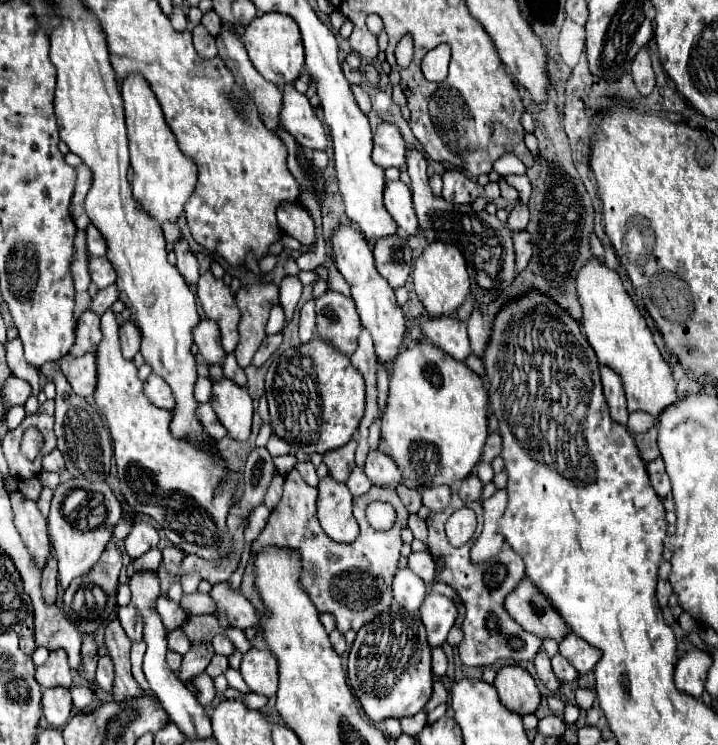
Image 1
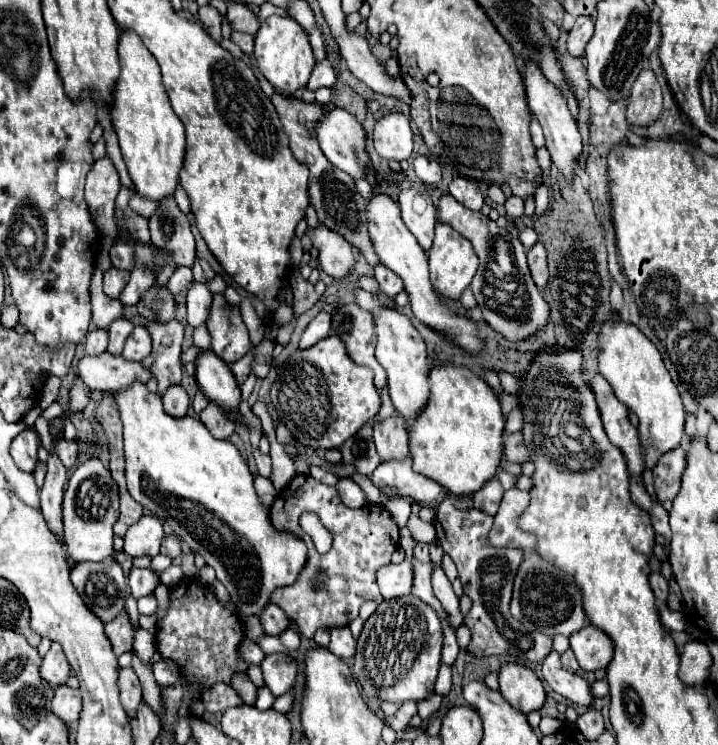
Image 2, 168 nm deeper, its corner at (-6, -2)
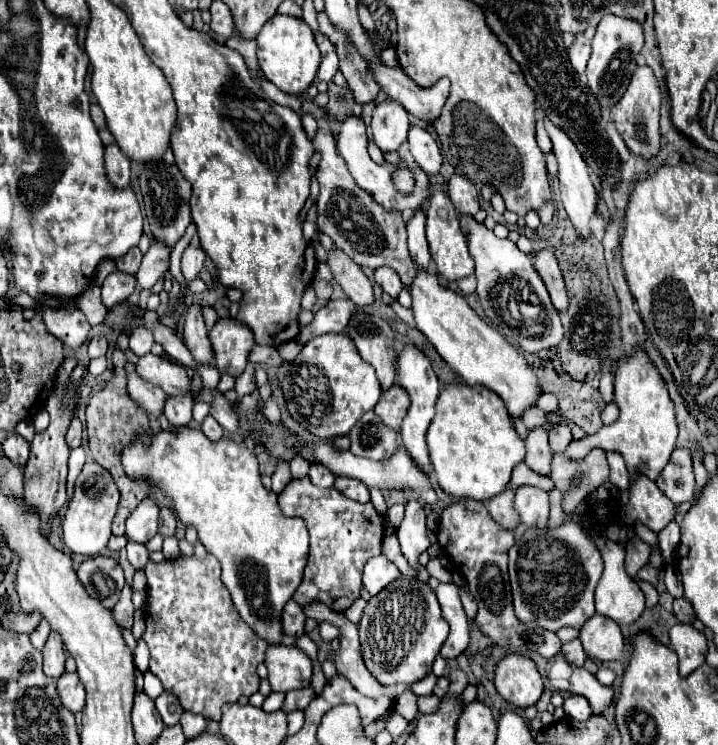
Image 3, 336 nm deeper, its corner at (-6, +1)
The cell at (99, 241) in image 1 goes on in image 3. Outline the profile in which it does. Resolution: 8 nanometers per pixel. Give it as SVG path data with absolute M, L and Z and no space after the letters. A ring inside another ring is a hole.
M139 248L129 250L129 254L125 254L123 258L115 260L115 264L117 264L117 270L135 276L137 270L139 270L139 264L141 264L141 252L139 252Z

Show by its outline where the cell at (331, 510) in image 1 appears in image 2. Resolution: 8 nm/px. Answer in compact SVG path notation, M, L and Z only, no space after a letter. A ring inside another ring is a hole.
M339 479L335 489L337 489L337 493L345 505L349 505L349 507L365 505L365 495L363 495L361 487L357 483L353 483L351 479Z

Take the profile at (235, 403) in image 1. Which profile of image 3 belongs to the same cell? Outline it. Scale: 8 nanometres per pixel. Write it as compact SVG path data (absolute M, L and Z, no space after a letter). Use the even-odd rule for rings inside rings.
M193 302L185 312L183 340L199 362L213 364L213 350L209 350L207 328L205 328L205 322L203 322L203 312L201 312L199 302Z

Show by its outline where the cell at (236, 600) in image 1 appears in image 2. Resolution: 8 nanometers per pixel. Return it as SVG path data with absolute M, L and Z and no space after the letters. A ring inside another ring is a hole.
M273 603L265 605L265 609L259 613L259 621L261 621L263 631L265 631L267 635L277 635L277 633L281 633L283 629L287 629L287 625L289 625L289 619L287 619L287 617L281 613L281 609L277 609L277 605L273 605Z

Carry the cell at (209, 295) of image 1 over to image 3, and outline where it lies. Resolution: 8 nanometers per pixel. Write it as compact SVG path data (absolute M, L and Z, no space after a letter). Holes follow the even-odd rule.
M225 318L219 320L209 332L209 340L215 354L215 368L221 374L231 374L237 378L245 370L247 356L255 346L253 332L247 326Z

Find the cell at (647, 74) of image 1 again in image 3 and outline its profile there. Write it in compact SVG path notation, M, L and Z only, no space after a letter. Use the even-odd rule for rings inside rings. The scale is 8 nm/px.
M639 66L635 74L631 76L629 88L625 90L623 98L611 108L611 122L615 124L615 130L619 132L625 146L631 150L631 154L647 158L647 160L657 156L659 152L659 106L661 106L661 92L653 76L653 70L649 66Z

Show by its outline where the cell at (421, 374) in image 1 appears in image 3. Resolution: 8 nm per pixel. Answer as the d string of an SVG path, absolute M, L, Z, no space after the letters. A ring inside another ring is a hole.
M449 384L441 390L437 414L427 432L427 446L437 484L457 498L479 502L501 494L513 468L525 458L525 444L517 436L505 404L483 386Z

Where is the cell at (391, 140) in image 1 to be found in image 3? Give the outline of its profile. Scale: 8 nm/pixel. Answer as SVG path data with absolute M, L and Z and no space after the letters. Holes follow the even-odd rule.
M391 98L377 102L373 110L371 130L373 130L373 140L383 152L397 150L407 140L407 130L409 130L407 110Z

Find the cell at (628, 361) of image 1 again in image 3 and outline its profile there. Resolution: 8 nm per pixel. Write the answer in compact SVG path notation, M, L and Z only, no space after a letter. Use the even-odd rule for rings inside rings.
M641 348L633 350L631 356L625 358L621 366L617 366L615 404L619 406L619 418L613 424L603 426L595 436L585 436L583 440L573 442L564 451L565 455L579 458L585 456L591 448L601 448L605 452L619 452L625 458L629 482L633 480L633 474L643 474L649 480L657 480L675 448L677 422L675 422L675 408L667 394L665 382Z

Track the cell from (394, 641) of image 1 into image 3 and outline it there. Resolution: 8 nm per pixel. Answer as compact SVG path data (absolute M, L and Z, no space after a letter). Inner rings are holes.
M399 576L379 594L371 596L359 622L363 660L381 684L411 684L427 676L447 634L449 624L445 624L441 606L431 586L407 576Z

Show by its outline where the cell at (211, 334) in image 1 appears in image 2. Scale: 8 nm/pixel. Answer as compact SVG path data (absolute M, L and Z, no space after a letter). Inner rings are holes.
M195 283L187 291L187 323L197 329L207 325L211 313L211 291L203 283Z

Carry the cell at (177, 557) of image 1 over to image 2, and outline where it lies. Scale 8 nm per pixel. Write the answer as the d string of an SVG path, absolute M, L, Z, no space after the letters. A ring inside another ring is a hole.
M167 535L167 537L163 539L161 553L163 553L163 555L169 555L169 557L173 557L173 559L181 557L181 541L179 541L179 537L177 537L177 535Z

